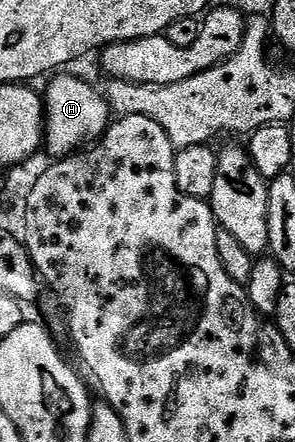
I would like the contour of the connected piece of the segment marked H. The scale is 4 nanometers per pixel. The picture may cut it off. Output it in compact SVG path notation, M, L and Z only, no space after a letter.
M67 73L56 74L45 90L45 151L55 155L51 157L66 157L98 140L113 119L111 106L100 88L98 91L75 75L63 74Z

